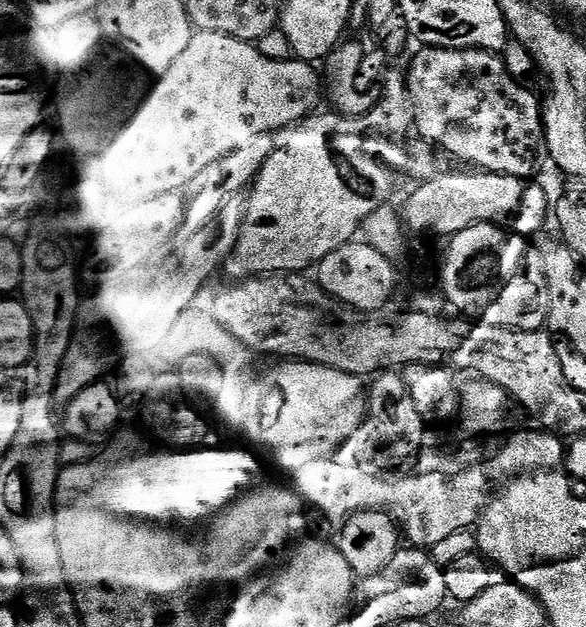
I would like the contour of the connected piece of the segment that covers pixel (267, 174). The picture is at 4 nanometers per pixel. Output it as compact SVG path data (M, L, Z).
M319 111L317 114L311 114L297 125L298 140L294 140L291 144L283 143L273 154L264 162L264 166L258 171L258 179L252 185L252 193L254 192L254 213L247 215L242 224L242 234L238 238L238 245L234 247L234 251L230 254L230 259L224 265L224 272L231 276L231 281L242 282L247 278L262 278L267 274L302 274L307 270L313 269L328 254L332 254L332 250L336 250L340 246L351 243L355 239L354 236L363 231L366 219L377 210L380 205L387 203L391 199L390 191L394 188L395 173L387 168L381 160L373 155L361 156L358 153L358 140L354 137L354 132L350 129L351 121L343 118L337 111L331 112Z

